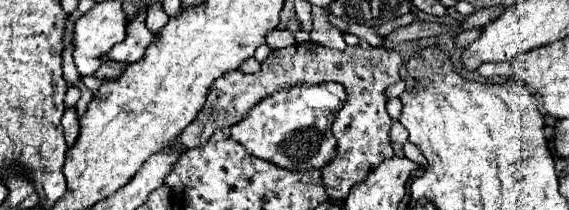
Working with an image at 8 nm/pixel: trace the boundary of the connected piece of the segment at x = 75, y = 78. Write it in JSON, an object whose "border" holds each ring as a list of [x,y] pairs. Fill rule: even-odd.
{"border":[[[67,48],[61,56],[63,56],[63,76],[65,76],[65,82],[67,84],[79,84],[81,82],[81,76],[73,64],[73,58],[71,58],[71,50],[73,48]]]}

